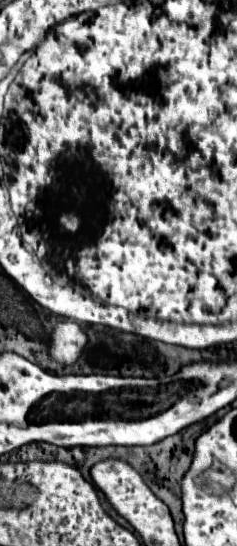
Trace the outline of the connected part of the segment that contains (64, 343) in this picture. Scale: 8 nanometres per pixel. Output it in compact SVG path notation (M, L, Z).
M60 321L52 333L50 355L64 365L74 363L86 345L86 333L74 321Z

